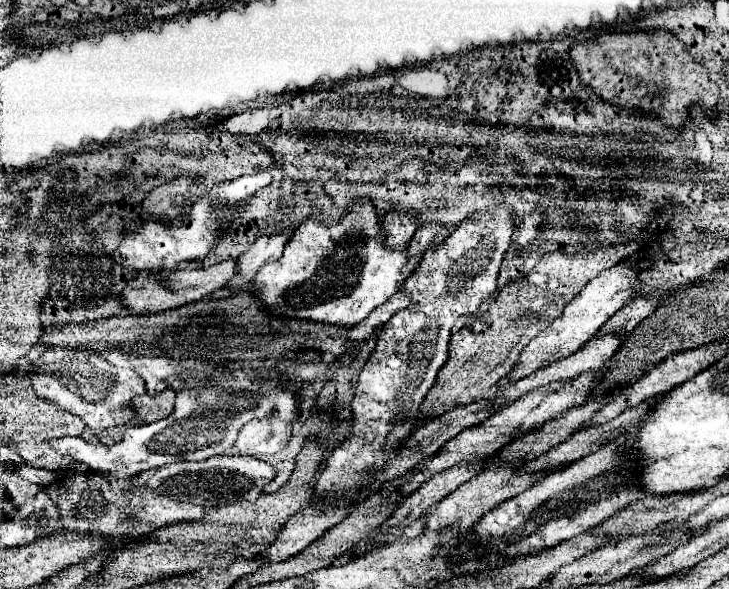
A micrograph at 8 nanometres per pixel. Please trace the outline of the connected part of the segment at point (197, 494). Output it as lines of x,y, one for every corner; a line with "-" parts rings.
220,453
208,457
204,461
178,461
170,465
162,465
158,469
148,469
146,473
138,473
132,477
132,489
150,487
152,491
172,497
176,501
188,501
194,505
204,505
206,509
214,509
218,505
226,505
230,501
254,501
260,497
266,483
270,483
276,475
276,469
270,463
258,461
246,453

